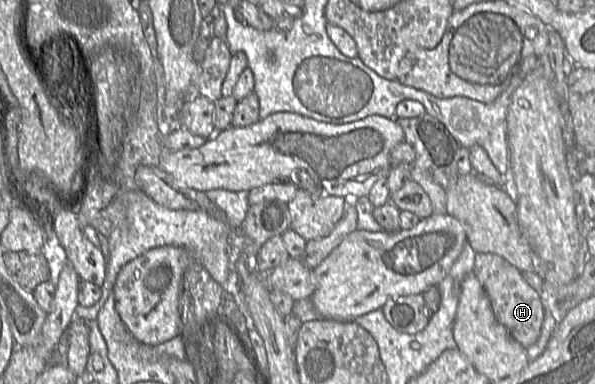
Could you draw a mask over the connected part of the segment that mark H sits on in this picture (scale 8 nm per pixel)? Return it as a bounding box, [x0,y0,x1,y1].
[472,253,545,348]

